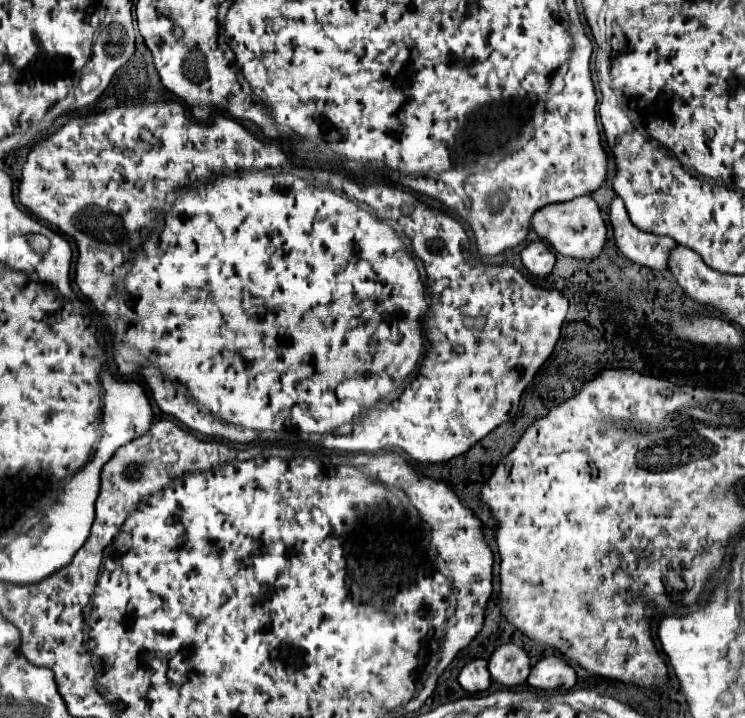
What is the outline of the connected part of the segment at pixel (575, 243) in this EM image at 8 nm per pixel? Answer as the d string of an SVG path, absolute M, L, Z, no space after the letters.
M589 195L577 197L569 203L547 205L533 215L531 223L533 223L535 233L549 245L549 249L553 249L555 253L561 253L563 257L591 261L603 253L603 247L607 243L605 221L601 219L597 203Z

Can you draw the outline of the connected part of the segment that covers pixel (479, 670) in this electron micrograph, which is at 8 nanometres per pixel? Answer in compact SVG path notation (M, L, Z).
M473 659L469 661L461 673L459 673L459 685L467 691L467 693L481 693L487 691L491 685L491 677L487 671L487 661L485 659Z

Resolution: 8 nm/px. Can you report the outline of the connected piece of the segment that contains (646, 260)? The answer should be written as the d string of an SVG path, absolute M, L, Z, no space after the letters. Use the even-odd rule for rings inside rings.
M619 197L611 201L611 225L615 233L617 247L627 255L631 261L651 267L651 269L667 269L669 251L677 245L671 237L653 235L637 229Z

